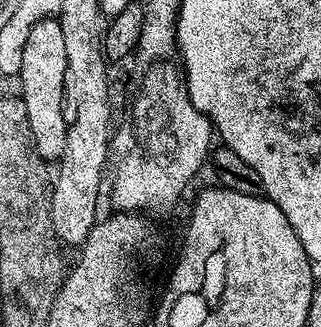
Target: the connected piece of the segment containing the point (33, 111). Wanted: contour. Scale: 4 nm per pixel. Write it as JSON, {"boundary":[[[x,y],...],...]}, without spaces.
{"boundary":[[[56,17],[34,23],[20,56],[19,96],[26,107],[28,134],[41,158],[59,159],[66,147],[68,118],[64,116],[64,76],[66,75],[66,42]]]}

